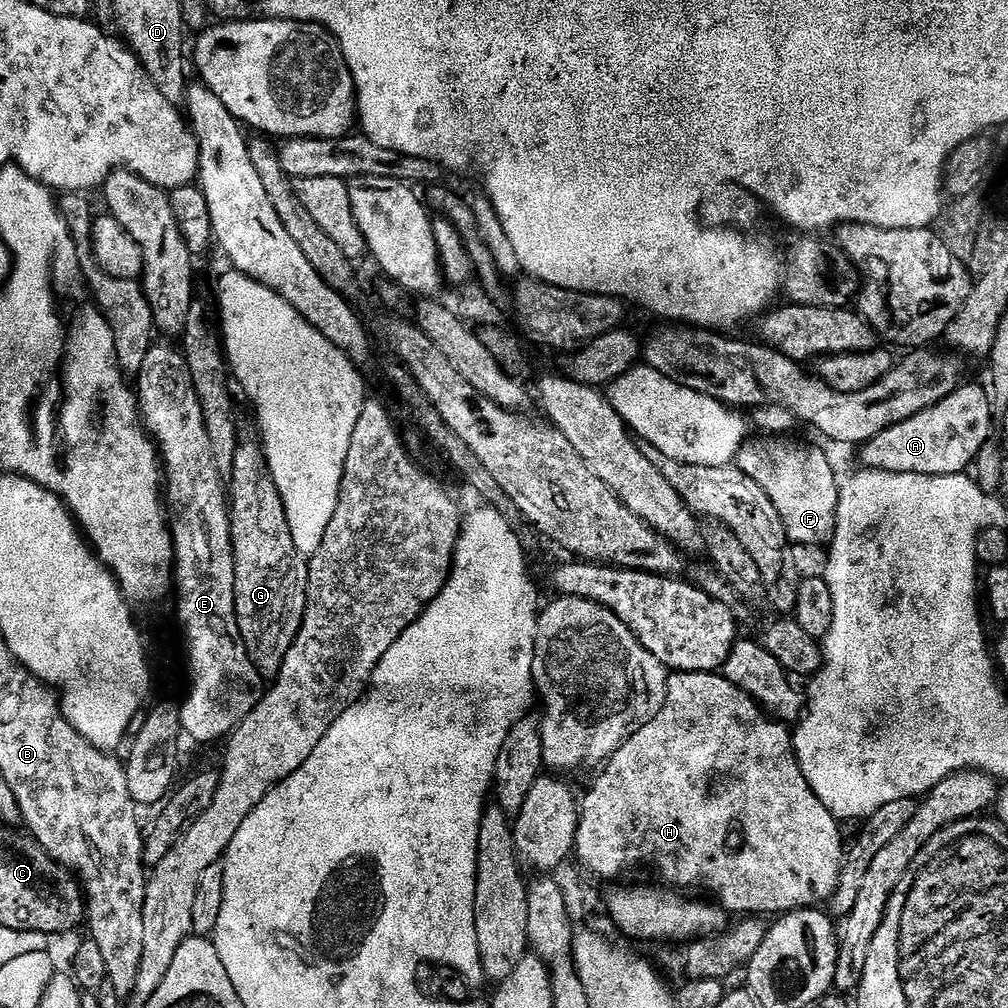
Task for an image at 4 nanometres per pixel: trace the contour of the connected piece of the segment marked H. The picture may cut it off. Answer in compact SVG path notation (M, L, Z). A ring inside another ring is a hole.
M673 671L668 678L668 700L660 713L649 724L632 733L624 745L608 757L602 771L604 773L593 782L588 797L585 800L583 798L582 807L579 809L580 823L577 826L574 856L585 873L593 872L604 880L612 880L631 868L652 864L653 870L665 880L661 880L665 885L676 890L701 888L704 892L713 892L716 895L713 896L715 903L729 914L783 914L823 905L820 904L823 900L824 903L831 901L846 855L846 840L844 844L840 837L841 821L837 820L830 810L826 810L826 806L822 806L818 794L814 794L810 782L806 782L796 754L792 751L792 732L789 725L781 724L765 715L751 696L734 686L724 675L716 672Z

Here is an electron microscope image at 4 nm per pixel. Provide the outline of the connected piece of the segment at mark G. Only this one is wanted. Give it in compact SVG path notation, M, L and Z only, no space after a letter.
M241 439L238 450L234 454L234 470L230 477L230 530L232 531L232 549L234 550L234 606L238 618L238 630L242 634L242 642L254 662L254 666L260 671L265 681L275 681L276 676L282 670L282 662L286 662L286 654L290 654L290 646L298 634L298 630L304 621L304 611L308 605L308 560L294 546L294 538L290 538L290 522L286 522L286 510L282 502L282 494L278 494L278 486L274 486L274 478L268 469L268 459L264 456L264 446L259 439Z

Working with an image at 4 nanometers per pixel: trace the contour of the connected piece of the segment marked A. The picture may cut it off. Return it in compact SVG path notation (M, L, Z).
M966 382L942 402L875 435L861 447L858 458L865 469L884 469L888 473L927 476L965 473L975 463L977 454L989 443L992 423L994 417L989 391Z

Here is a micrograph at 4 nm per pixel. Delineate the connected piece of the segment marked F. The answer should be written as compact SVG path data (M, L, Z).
M756 434L756 437L745 439L738 450L734 464L746 474L746 478L754 478L762 490L766 490L766 498L774 502L774 510L778 510L778 518L782 518L782 526L786 526L789 541L795 544L827 545L836 533L836 515L838 514L838 498L840 484L836 480L836 468L820 449L819 443L803 444L800 440L788 440L784 434Z

